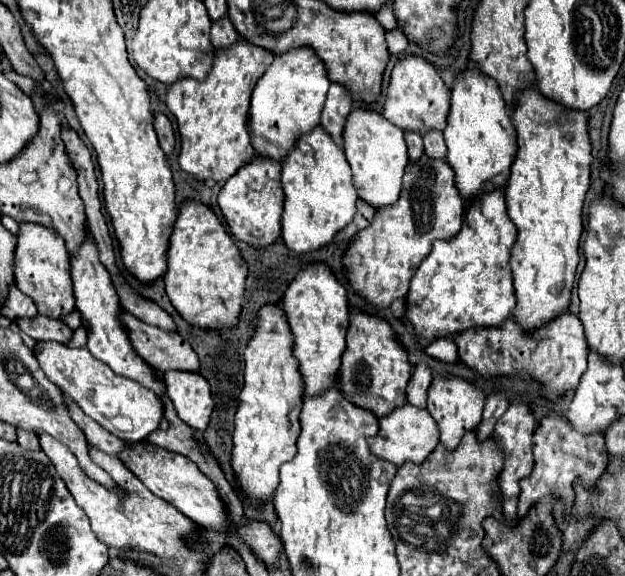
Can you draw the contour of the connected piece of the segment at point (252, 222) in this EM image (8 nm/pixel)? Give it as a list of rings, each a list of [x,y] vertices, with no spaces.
[[[253,157],[251,163],[241,167],[219,191],[217,203],[231,229],[231,235],[255,249],[267,247],[281,237],[281,213],[283,213],[283,189],[281,189],[281,165],[271,159]]]

